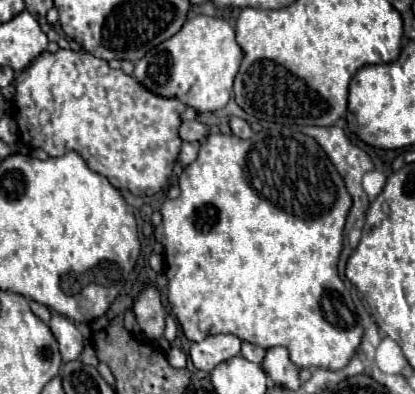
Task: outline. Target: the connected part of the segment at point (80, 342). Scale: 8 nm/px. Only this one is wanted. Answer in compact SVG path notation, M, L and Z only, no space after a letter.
M52 313L52 319L48 323L48 327L52 329L58 345L60 345L60 353L64 361L74 361L80 359L82 347L84 347L84 337L82 333L74 327L74 323L70 319L66 319L64 315Z

